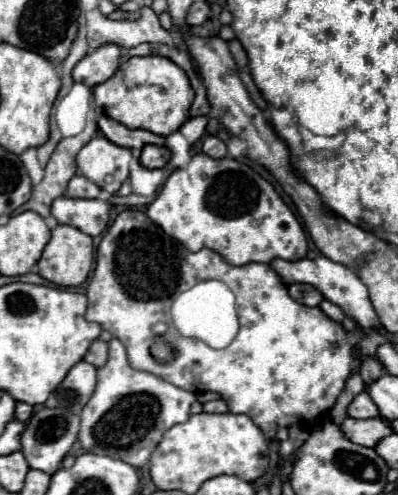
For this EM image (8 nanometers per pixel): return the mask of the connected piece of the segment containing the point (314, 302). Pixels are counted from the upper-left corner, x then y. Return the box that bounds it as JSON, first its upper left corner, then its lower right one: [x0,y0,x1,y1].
[289,284,323,306]

